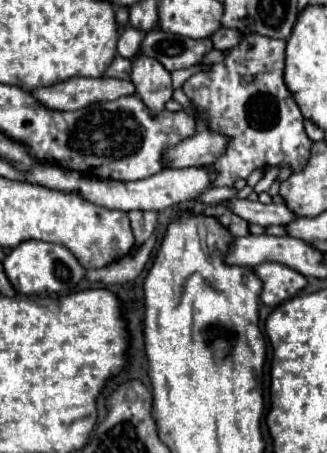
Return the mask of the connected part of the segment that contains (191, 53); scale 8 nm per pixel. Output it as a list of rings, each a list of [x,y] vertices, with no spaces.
[[[149,31],[141,41],[139,53],[157,59],[167,71],[177,71],[197,65],[211,49],[213,47],[209,39],[195,41],[165,31]]]

